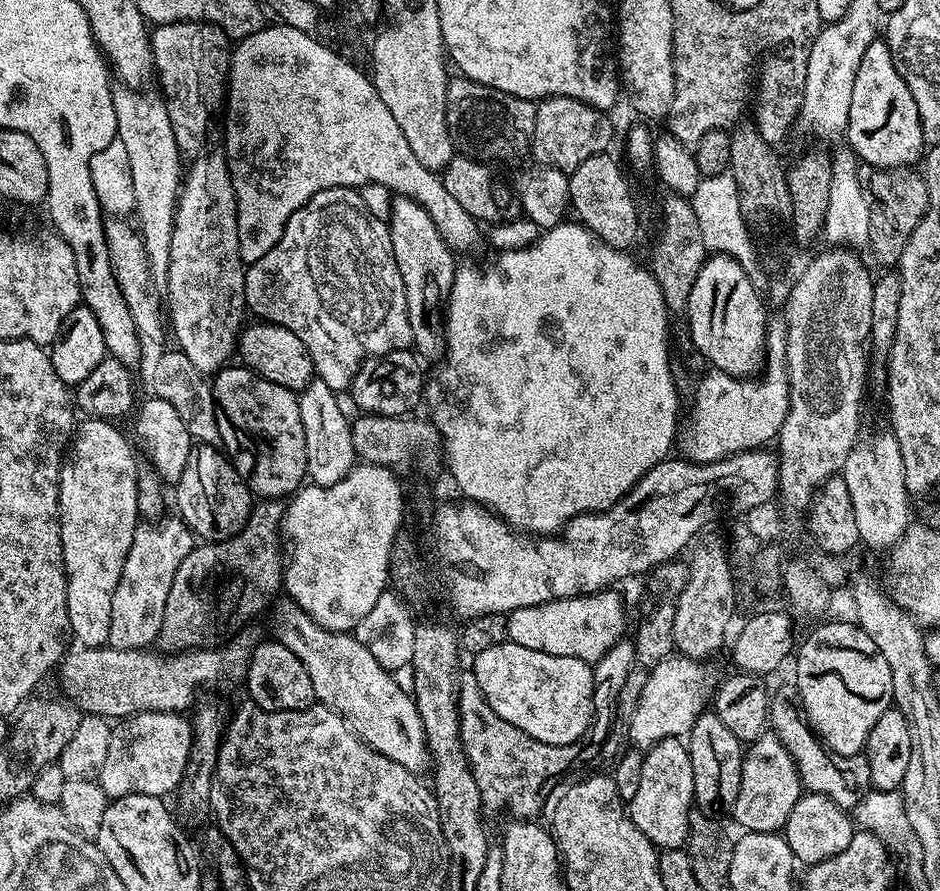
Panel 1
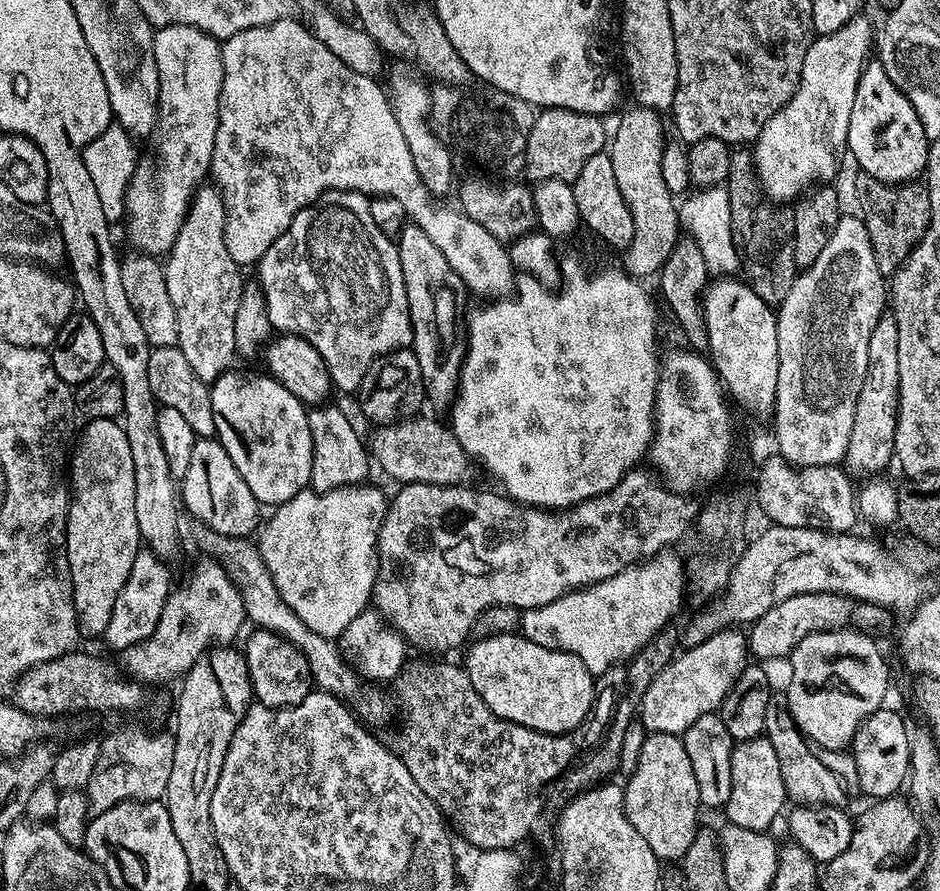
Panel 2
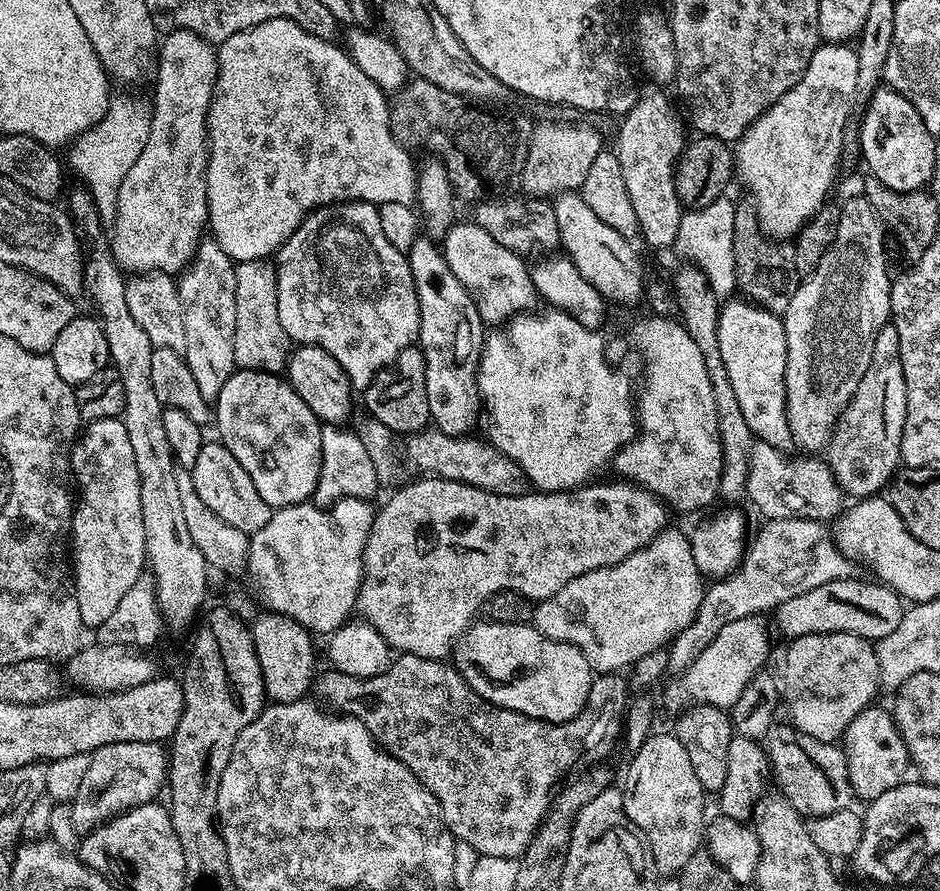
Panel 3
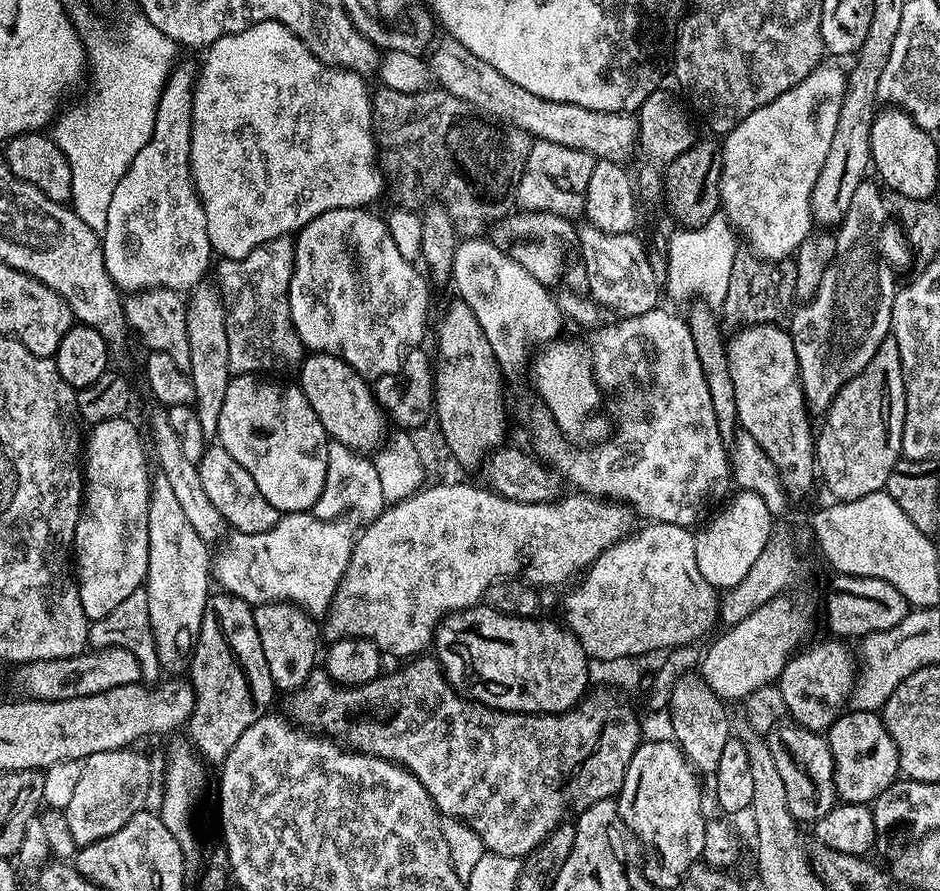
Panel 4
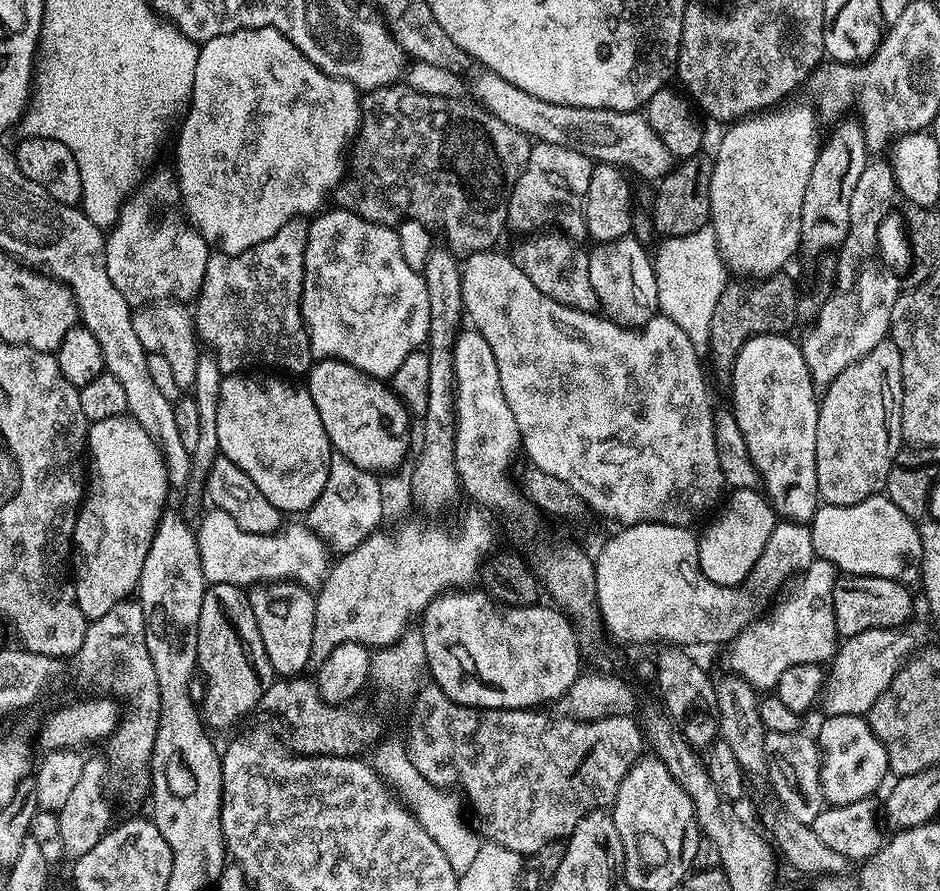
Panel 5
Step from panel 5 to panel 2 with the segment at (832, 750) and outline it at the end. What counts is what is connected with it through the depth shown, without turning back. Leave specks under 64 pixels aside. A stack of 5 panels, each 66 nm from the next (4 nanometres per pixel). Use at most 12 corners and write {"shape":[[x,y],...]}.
{"shape":[[889,706],[857,728],[858,788],[892,798],[910,771],[909,725]]}

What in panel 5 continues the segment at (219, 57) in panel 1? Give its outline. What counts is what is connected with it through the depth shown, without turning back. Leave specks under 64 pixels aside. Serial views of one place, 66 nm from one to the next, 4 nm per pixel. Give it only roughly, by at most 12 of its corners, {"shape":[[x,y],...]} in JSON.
{"shape":[[171,171],[125,199],[106,274],[133,306],[199,297],[210,244],[184,218]]}

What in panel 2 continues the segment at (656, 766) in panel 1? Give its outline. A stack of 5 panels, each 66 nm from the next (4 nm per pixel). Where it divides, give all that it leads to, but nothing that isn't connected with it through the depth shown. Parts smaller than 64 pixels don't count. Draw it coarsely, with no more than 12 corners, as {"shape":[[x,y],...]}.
{"shape":[[649,733],[624,812],[658,860],[683,859],[701,806],[683,739]]}

